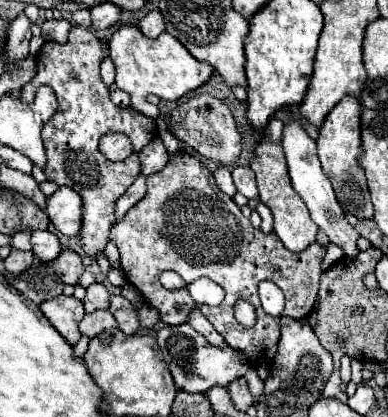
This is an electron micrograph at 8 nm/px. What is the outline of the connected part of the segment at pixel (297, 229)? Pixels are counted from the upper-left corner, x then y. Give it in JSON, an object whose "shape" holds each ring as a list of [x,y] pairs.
{"shape":[[[272,119],[266,127],[266,137],[260,141],[260,145],[254,149],[254,157],[250,161],[252,171],[256,173],[256,185],[260,193],[260,201],[272,211],[274,215],[274,233],[280,237],[284,247],[292,253],[302,253],[310,243],[316,241],[318,227],[312,223],[308,209],[304,201],[294,193],[288,169],[286,169],[286,157],[282,153],[282,129],[284,123],[278,119]]]}

